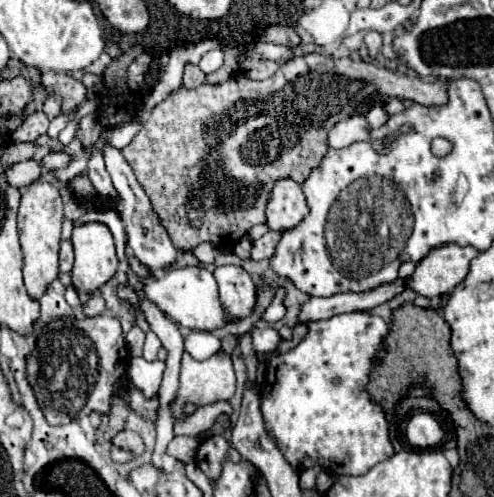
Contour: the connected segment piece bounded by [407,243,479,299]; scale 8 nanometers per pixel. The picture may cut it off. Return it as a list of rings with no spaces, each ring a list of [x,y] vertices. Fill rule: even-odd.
[[[455,243],[437,247],[419,261],[415,273],[407,279],[407,287],[429,299],[441,297],[467,277],[469,263],[477,255],[475,247],[459,247]]]

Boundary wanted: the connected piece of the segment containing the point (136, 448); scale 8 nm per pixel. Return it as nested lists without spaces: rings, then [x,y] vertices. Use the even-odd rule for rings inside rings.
[[[123,429],[121,433],[117,433],[117,435],[113,437],[113,445],[119,447],[119,449],[127,449],[127,451],[131,451],[131,453],[135,453],[135,455],[141,455],[143,449],[145,449],[139,433],[127,431],[127,429]]]

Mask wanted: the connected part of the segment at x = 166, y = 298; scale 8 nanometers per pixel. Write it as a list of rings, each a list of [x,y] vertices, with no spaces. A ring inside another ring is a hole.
[[[171,267],[167,273],[159,279],[155,275],[149,275],[145,279],[145,295],[175,323],[187,327],[187,329],[199,329],[199,331],[215,331],[228,323],[235,322],[225,314],[225,309],[219,301],[217,293],[217,281],[211,271],[205,267]]]

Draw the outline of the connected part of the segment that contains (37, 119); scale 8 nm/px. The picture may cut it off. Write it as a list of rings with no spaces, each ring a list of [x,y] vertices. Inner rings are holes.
[[[35,111],[33,115],[29,115],[23,125],[11,133],[11,143],[23,143],[23,141],[35,141],[39,135],[47,133],[49,127],[49,119],[43,111]]]

